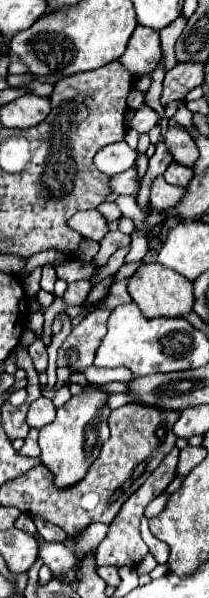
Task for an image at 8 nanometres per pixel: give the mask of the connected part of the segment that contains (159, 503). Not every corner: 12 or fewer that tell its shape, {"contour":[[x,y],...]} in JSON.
{"contour":[[163,493],[145,509],[145,517],[153,518],[165,508],[170,494]]}

